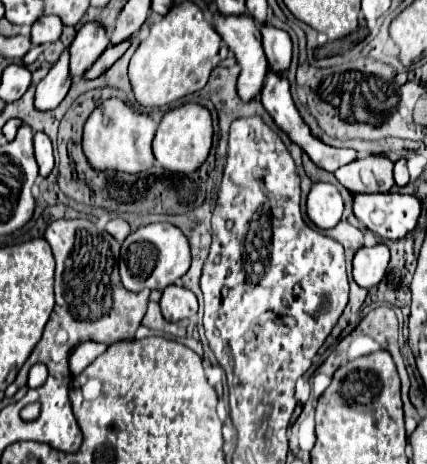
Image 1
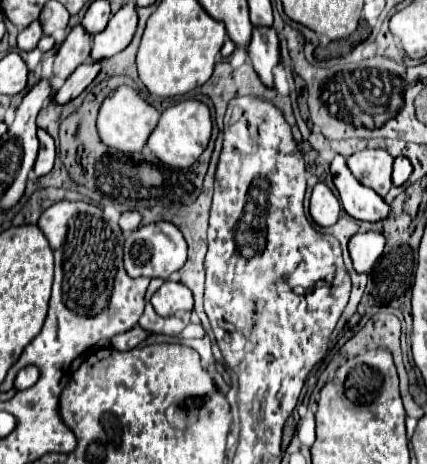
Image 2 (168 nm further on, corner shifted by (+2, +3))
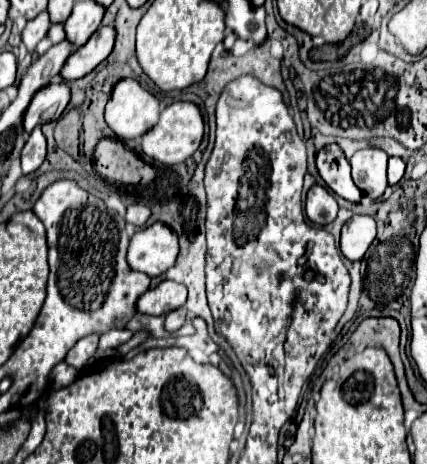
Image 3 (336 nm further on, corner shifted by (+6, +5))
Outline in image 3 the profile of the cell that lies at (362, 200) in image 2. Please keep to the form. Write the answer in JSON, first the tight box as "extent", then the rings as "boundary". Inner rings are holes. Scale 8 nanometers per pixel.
{"extent":[316,143,362,203],"boundary":[[[336,143],[324,145],[316,153],[316,167],[318,167],[320,177],[326,181],[326,185],[336,195],[340,195],[352,203],[358,203],[362,199],[360,189],[354,185],[354,181],[350,177],[350,163]]]}

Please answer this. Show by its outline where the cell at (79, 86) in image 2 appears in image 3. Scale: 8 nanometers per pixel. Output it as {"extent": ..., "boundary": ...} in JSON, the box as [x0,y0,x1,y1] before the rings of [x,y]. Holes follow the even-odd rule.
{"extent":[22,83,70,133],"boundary":[[[50,83],[48,87],[40,89],[32,97],[28,109],[24,111],[24,117],[22,117],[24,131],[30,133],[36,125],[56,121],[66,109],[68,101],[70,101],[70,89],[66,83]]]}

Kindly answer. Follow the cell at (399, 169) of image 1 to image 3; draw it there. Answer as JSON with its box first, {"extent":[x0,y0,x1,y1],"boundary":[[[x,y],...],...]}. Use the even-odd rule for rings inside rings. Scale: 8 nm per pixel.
{"extent":[388,157,406,185],"boundary":[[[400,157],[388,159],[388,181],[390,181],[390,185],[396,185],[402,179],[404,169],[406,169],[406,163]]]}

